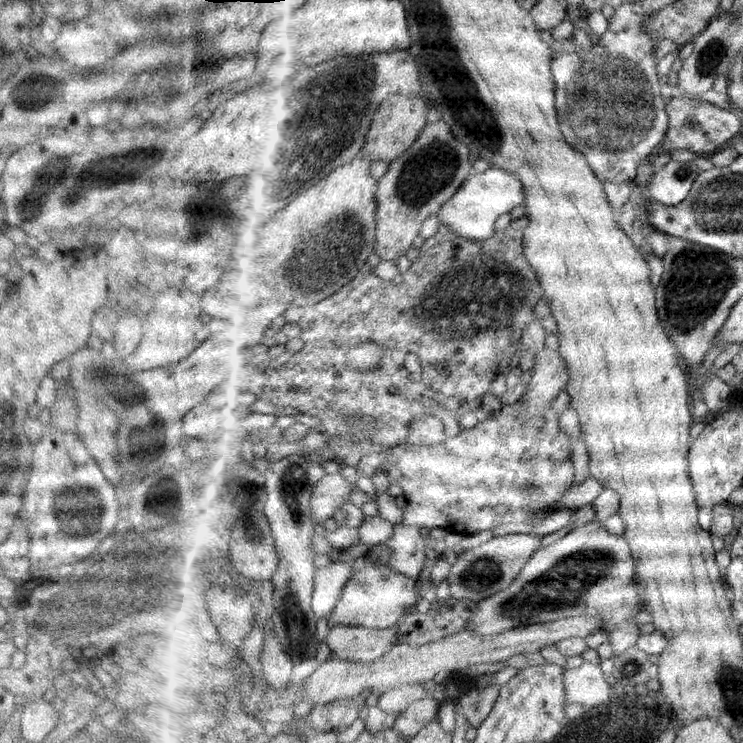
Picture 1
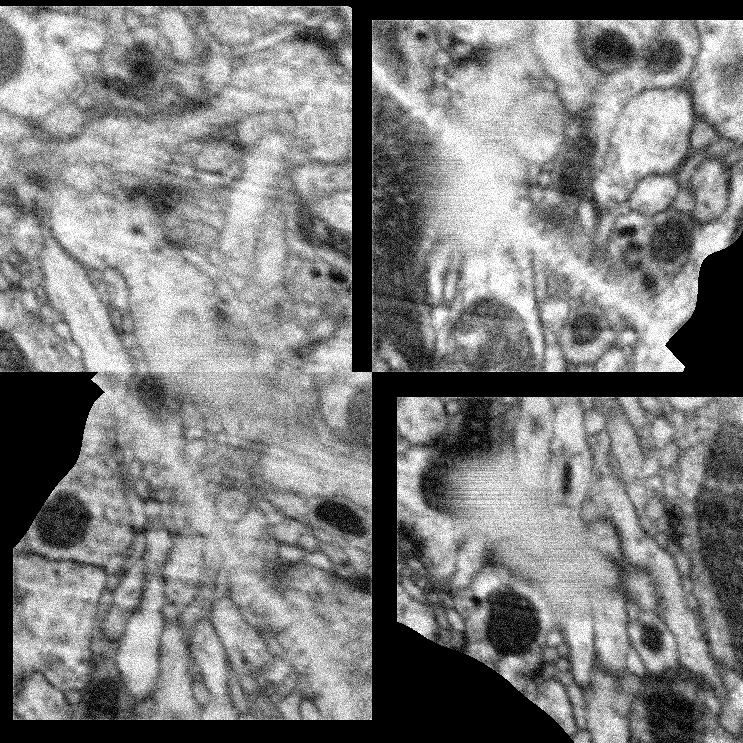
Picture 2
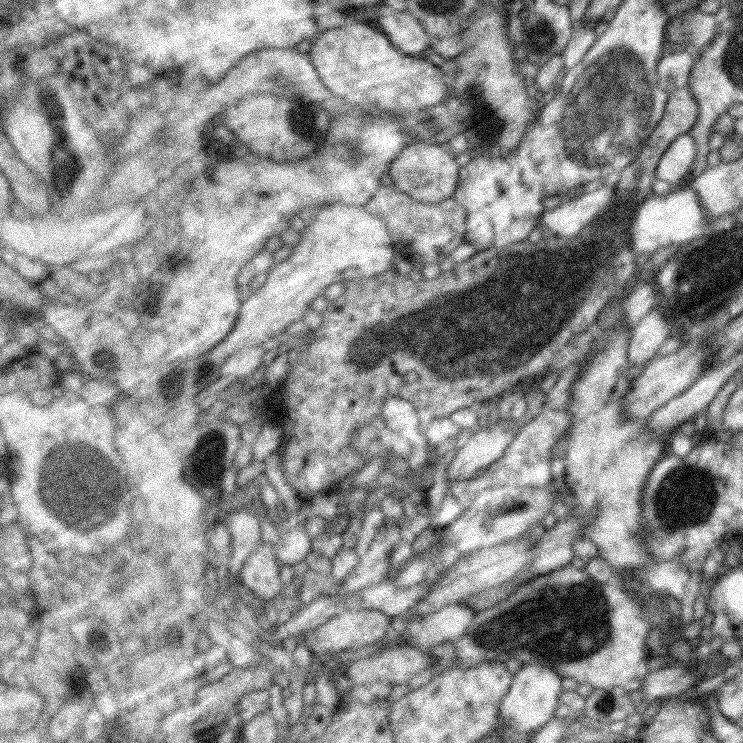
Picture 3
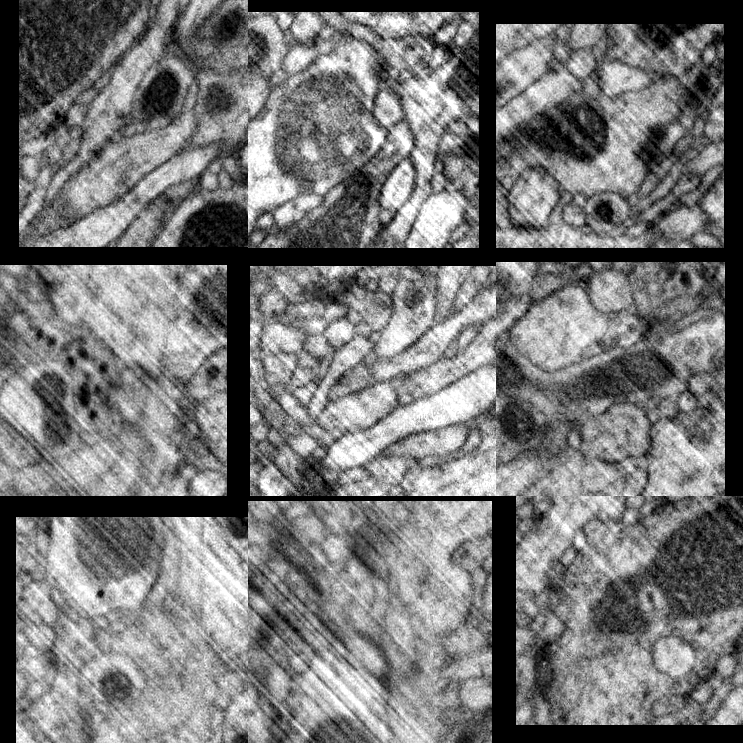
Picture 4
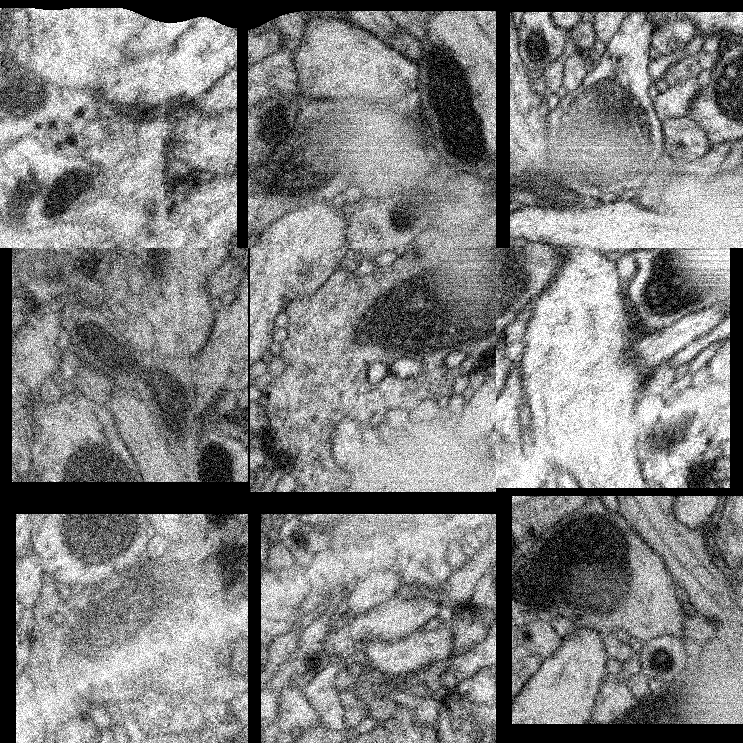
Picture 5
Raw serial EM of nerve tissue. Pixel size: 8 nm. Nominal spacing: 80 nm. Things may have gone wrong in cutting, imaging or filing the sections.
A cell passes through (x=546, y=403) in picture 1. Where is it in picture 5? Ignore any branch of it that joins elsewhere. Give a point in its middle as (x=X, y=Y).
(x=482, y=415)

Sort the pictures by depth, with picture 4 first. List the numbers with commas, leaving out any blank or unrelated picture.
4, 2, 3, 5, 1

